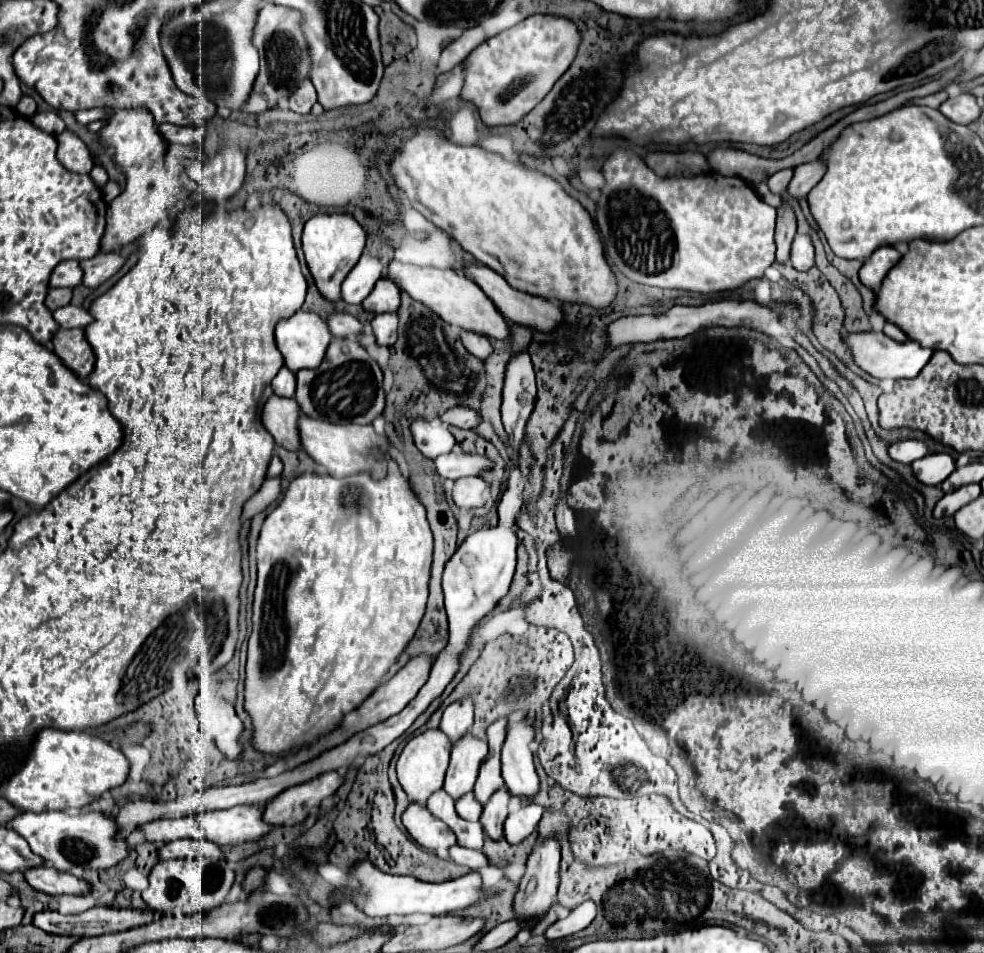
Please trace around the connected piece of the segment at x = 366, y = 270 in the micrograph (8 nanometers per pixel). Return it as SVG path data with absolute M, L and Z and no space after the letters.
M362 255L342 283L342 299L346 303L362 303L382 275L384 275L384 263L376 257Z

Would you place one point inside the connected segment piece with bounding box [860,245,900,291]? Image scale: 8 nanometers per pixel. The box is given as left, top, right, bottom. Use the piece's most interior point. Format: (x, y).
(884, 258)

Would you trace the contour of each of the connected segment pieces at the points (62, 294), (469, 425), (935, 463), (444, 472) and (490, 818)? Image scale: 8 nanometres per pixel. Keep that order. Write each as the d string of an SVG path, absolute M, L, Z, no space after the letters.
M50 289L48 299L46 299L46 307L50 311L56 311L58 307L68 305L70 299L72 299L72 291L68 291L68 289Z
M454 407L450 411L446 411L444 415L440 415L440 421L446 425L454 425L460 429L474 429L478 423L478 413L466 407Z
M948 453L926 455L920 461L912 463L912 471L916 479L924 485L940 485L954 469L956 469L954 459Z
M446 453L436 457L434 463L438 473L452 481L460 477L480 477L494 467L494 463L488 457L476 453Z
M500 789L484 805L480 823L482 823L484 831L488 833L488 837L492 837L492 839L502 837L502 825L504 825L504 821L508 817L508 799L510 799L510 793Z

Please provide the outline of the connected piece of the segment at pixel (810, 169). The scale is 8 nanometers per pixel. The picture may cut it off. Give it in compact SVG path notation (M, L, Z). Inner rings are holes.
M820 159L796 167L794 177L788 185L788 195L794 199L804 199L812 191L812 187L822 179L822 175L824 175L824 163Z

